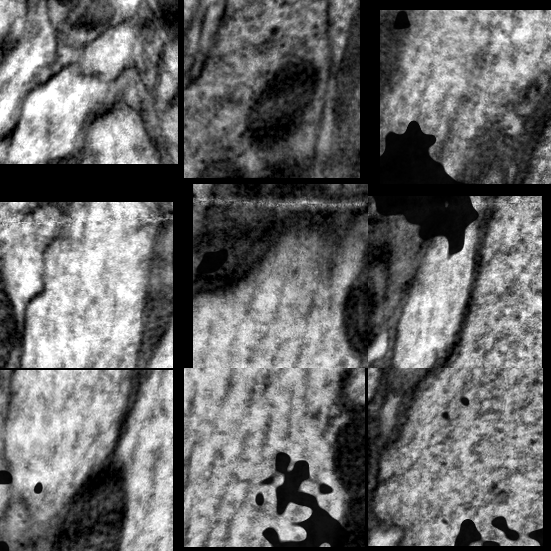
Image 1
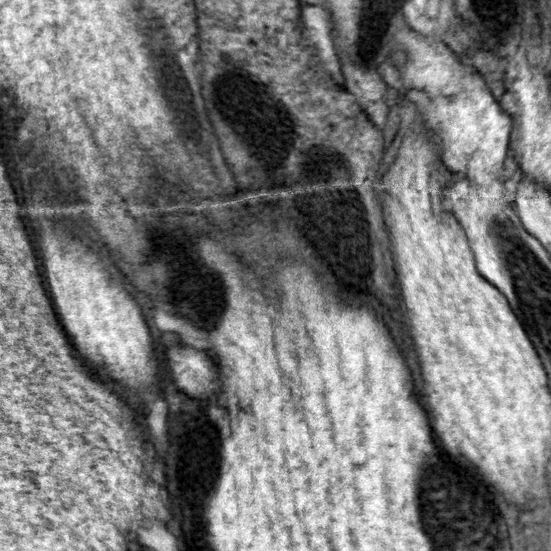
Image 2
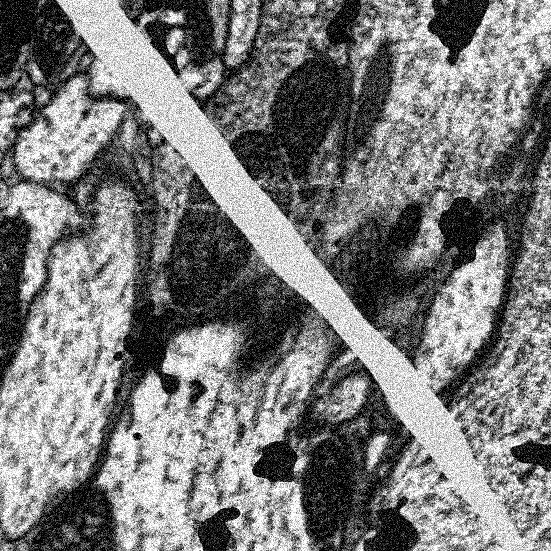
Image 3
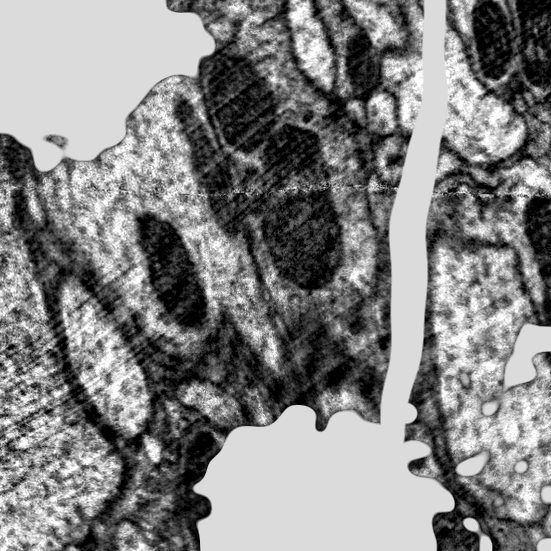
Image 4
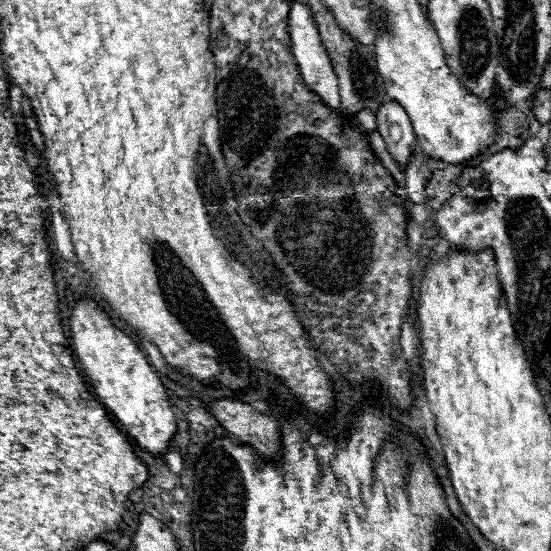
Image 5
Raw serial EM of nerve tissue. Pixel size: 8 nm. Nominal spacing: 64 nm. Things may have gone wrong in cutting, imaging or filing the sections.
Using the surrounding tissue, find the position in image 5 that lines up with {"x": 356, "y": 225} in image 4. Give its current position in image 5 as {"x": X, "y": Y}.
{"x": 390, "y": 229}

